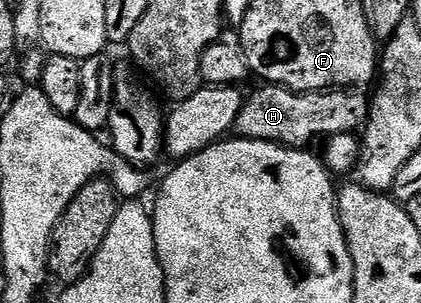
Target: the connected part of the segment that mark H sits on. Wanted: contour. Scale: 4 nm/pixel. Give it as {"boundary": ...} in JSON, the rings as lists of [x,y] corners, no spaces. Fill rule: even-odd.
{"boundary":[[[262,86],[262,91],[257,91],[253,96],[246,98],[241,104],[241,112],[235,124],[235,131],[240,138],[254,139],[255,141],[278,143],[280,147],[305,149],[316,139],[327,141],[336,135],[352,135],[360,132],[369,117],[370,100],[365,99],[357,89],[330,89],[328,91],[306,91],[298,93],[289,91],[286,87]]]}

